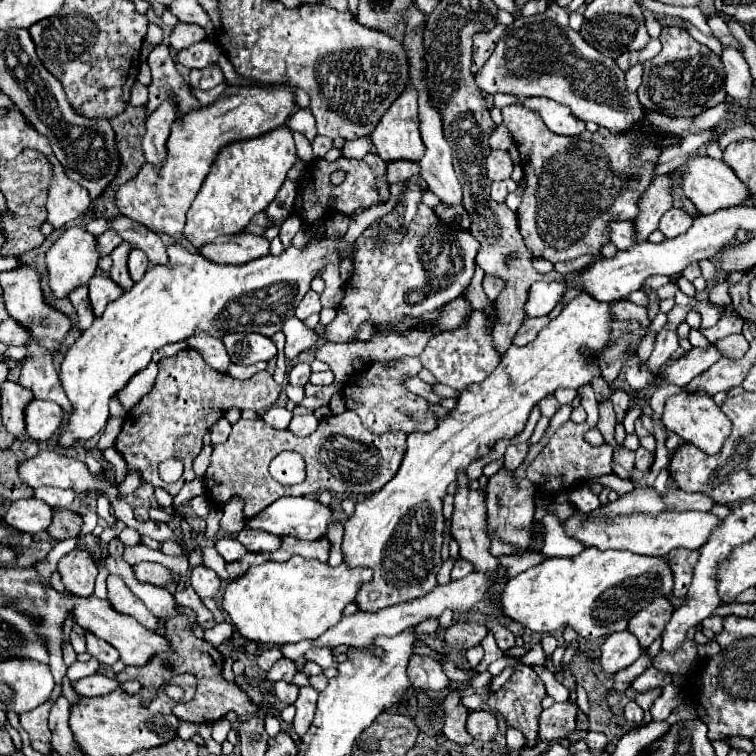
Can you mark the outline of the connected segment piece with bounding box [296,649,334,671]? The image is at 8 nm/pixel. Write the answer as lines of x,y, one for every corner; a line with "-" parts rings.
312,649
312,651
308,651
302,659
296,661
296,665
298,665
300,671
302,671
302,667
304,667
306,661
316,661
322,669
328,669
334,663
334,653
332,653
332,649

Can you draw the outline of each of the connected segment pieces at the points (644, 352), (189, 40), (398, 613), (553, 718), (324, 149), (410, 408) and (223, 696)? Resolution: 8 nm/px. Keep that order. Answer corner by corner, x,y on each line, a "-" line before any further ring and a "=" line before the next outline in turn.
648,333
648,337
644,337
644,341
640,343
638,353
636,353
636,357
640,359
640,363
644,363
650,357
650,353
654,349
654,339
656,339
656,335
654,333
=
178,23
170,35
170,47
174,47
176,51
200,43
206,39
204,29
200,29
200,25
190,25
190,23
=
470,573
464,579
458,581
450,581
448,585
436,585
436,589
432,589
432,593
418,597
416,601
406,601
400,605
392,605
388,609
380,609
376,613
354,613
344,617
338,625
330,627
326,633
322,633
316,639
318,647
338,647
338,645
356,645
356,647
370,647
372,641
380,635
386,637
394,637
426,619
432,617
440,617
446,609
450,609
452,613
468,613
478,601
482,601
486,597
488,591
488,579
484,577
484,573
=
554,703
550,709
542,711
542,725
538,731
538,743
556,743
576,729
576,705
572,703
=
317,135
312,142
313,156
315,159
324,158
326,153
332,149
333,140
329,137
=
404,357
396,363
372,363
372,367
364,373
354,373
344,387
342,395
346,401
346,407
356,411
356,415
362,419
362,425
372,433
388,433
394,429
400,429
404,433
408,431
432,431
436,427
436,417
428,409
428,401
420,395
410,393
402,385
402,374
418,374
423,366
418,357
=
184,607
182,611
184,611
182,617
174,617
174,619
166,619
164,621
164,629
166,629
164,635
170,639
170,643
174,647
174,653
162,653
162,655
158,655
156,659
152,659
144,667
126,667
124,671
120,671
116,675
118,681
140,681
142,687
146,687
146,689
160,689
160,687
168,685
168,681
174,675
178,675
178,673
194,673
198,677
196,697
192,701
178,703
174,707
174,713
182,721
210,723
210,721
222,719
228,711
234,711
240,717
254,715
256,713
256,707
252,705
252,701
248,699
248,695
242,693
238,685
232,685
232,683
224,681
224,677
222,677
222,661
224,661
224,657
210,643
206,643
204,639
196,639
188,631
188,621
192,621
196,617
194,611
190,611
188,607

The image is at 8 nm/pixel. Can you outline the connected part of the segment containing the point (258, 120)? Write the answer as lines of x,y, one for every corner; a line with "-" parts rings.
228,85
226,91
212,105
200,107
196,111
190,111
184,117
174,121
172,133
170,133
168,143
166,143
168,153
166,153
164,165
154,167
154,165
144,163
134,179
130,179
130,181
126,181
124,185
118,187
114,203
116,203
118,211
120,211
120,215
130,217
130,219
146,225
148,229
152,229
158,235
162,235
162,233
180,235
182,229
184,229
186,213
188,213
194,197
198,195
206,175
210,173
210,167
216,161
220,149
224,149
230,143
236,143
236,141
242,141
242,139
254,139
254,137
260,137
260,135
264,135
268,131
278,129
280,125
286,123
286,119
288,119
288,115
292,111
294,111
294,95
292,95
290,87

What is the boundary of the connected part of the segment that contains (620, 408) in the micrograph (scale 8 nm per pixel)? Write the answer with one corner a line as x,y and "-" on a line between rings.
618,387
618,389
614,389
614,393
612,393
610,401
614,403
614,409
616,409
618,421
622,421
622,419
624,419
624,415
626,415
626,411
628,411
630,395
628,395
628,393
624,393
624,389
620,389
620,387

